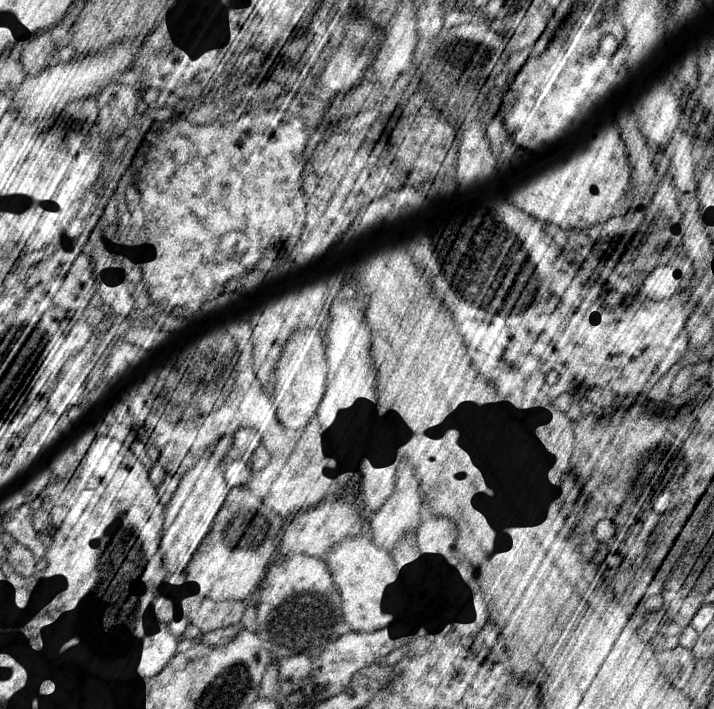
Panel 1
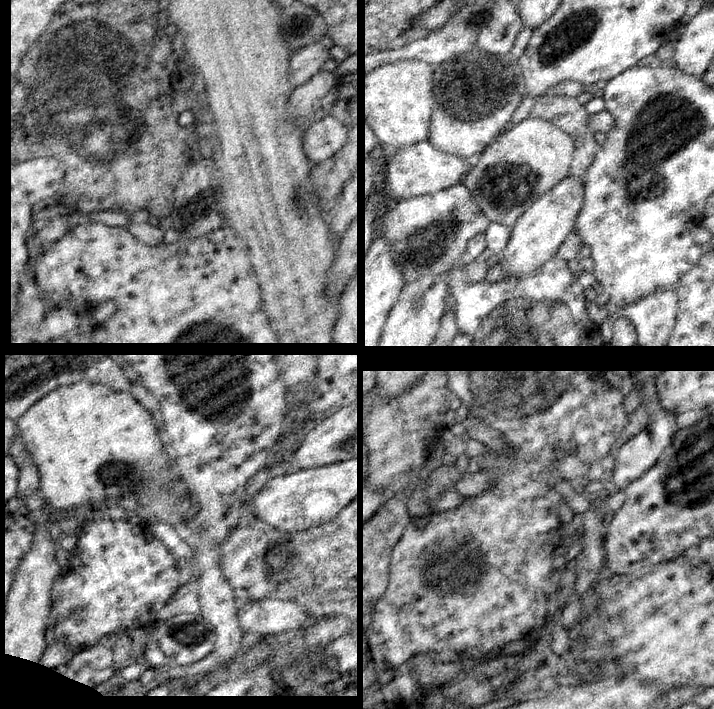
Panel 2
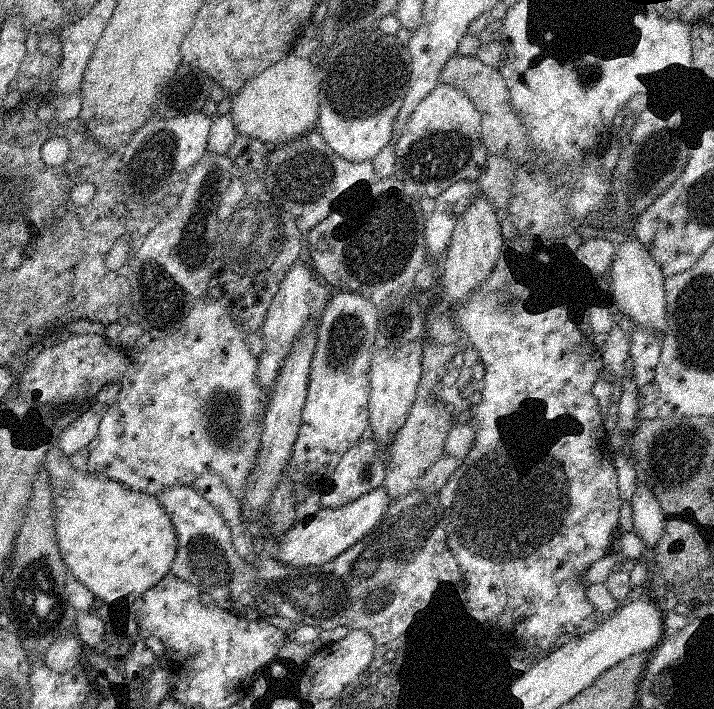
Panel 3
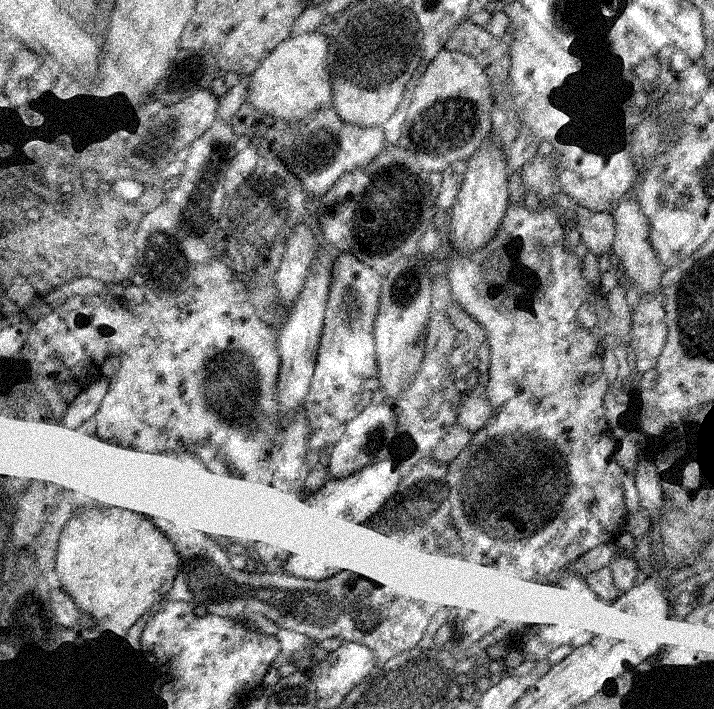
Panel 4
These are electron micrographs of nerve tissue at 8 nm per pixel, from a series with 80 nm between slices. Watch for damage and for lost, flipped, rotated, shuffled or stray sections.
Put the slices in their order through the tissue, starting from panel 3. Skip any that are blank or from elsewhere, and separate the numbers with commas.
3, 4, 2, 1

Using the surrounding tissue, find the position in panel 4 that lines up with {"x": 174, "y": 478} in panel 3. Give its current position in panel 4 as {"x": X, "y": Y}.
{"x": 181, "y": 446}

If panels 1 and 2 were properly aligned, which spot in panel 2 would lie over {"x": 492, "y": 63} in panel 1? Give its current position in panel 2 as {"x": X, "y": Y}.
{"x": 171, "y": 625}

